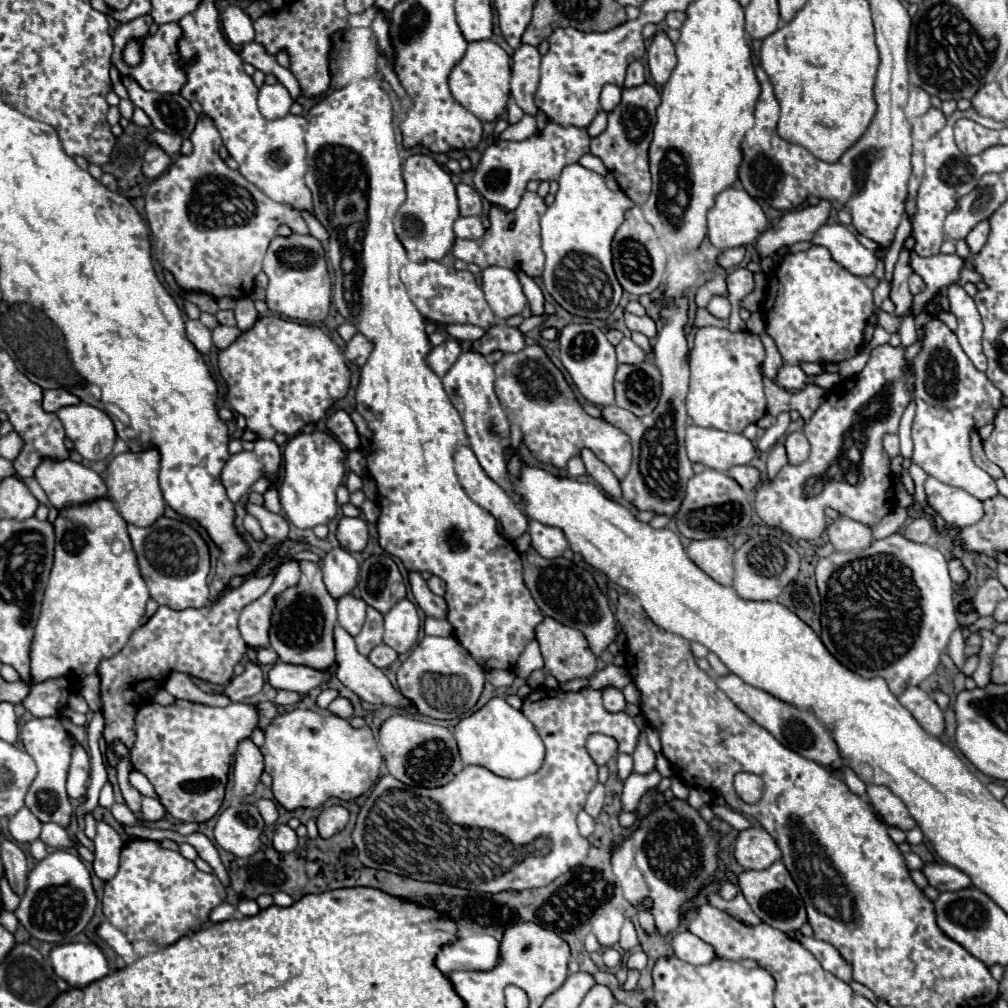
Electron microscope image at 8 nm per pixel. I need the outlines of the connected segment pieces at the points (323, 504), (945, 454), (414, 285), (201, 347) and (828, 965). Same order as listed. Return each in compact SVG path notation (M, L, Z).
M303 432L293 436L283 452L285 478L279 490L281 506L297 528L315 528L317 524L329 524L337 514L337 486L345 476L345 452L341 444L327 432Z
M933 318L925 328L923 348L913 358L913 372L917 404L913 422L913 462L917 462L929 476L949 486L963 488L979 500L997 496L995 480L973 462L969 436L981 426L993 422L1001 408L1003 394L973 366L959 346L957 336L939 318Z
M407 262L403 266L403 276L413 304L431 322L473 324L483 330L497 322L495 314L483 298L481 286L469 270L455 270L453 266L445 266L441 262Z
M187 320L185 322L187 326L187 338L195 344L195 348L201 352L201 354L209 354L211 352L211 330L205 328L201 324L201 320Z
M803 938L801 944L813 952L813 956L821 962L821 966L831 972L833 976L837 976L839 980L843 982L851 982L853 980L853 968L851 964L839 954L839 950L835 946L831 946L829 942L823 942L823 940L817 940L817 938Z

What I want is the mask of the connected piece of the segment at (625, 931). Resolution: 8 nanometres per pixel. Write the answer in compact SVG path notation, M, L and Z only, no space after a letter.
M625 920L623 928L621 928L621 940L619 940L619 946L621 946L625 952L637 948L637 932L635 932L631 920Z

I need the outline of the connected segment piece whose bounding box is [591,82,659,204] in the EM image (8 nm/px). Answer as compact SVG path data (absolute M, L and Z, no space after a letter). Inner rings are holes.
M645 82L641 86L621 88L621 102L607 114L607 128L597 138L591 138L591 154L599 156L605 162L609 172L617 178L621 190L627 192L627 196L635 204L643 204L643 200L647 200L647 196L651 192L651 174L649 174L647 148L651 144L651 132L653 132L653 126L655 126L655 108L657 106L659 106L659 90L653 84Z

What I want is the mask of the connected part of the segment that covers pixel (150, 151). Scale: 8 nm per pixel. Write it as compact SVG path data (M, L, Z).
M151 144L151 146L147 148L147 152L145 152L143 174L145 174L147 178L157 178L157 176L161 176L161 174L169 168L169 164L171 164L171 156L169 156L165 150L161 150L159 146Z

